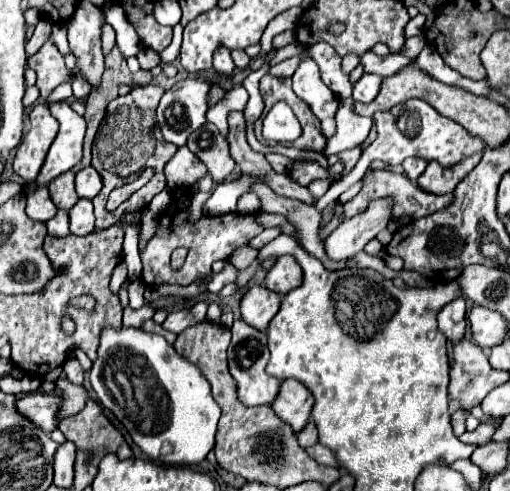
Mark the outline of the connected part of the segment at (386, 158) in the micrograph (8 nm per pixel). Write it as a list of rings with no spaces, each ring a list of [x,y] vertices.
[[[407,100],[405,104],[399,104],[399,106],[393,106],[391,110],[387,112],[377,112],[373,116],[373,122],[375,122],[375,128],[377,128],[377,140],[363,150],[357,166],[339,182],[335,182],[327,194],[315,202],[315,208],[321,212],[325,206],[329,206],[331,202],[337,200],[337,196],[341,192],[345,192],[347,188],[351,188],[353,184],[357,184],[363,174],[367,172],[369,164],[373,160],[381,160],[385,162],[385,166],[397,166],[401,164],[405,158],[409,156],[417,156],[417,158],[425,158],[427,162],[439,162],[441,166],[455,166],[459,164],[463,158],[471,156],[471,154],[477,154],[483,150],[483,140],[481,138],[475,138],[473,134],[469,134],[461,124],[441,116],[435,108],[427,106],[427,102],[423,100]]]

